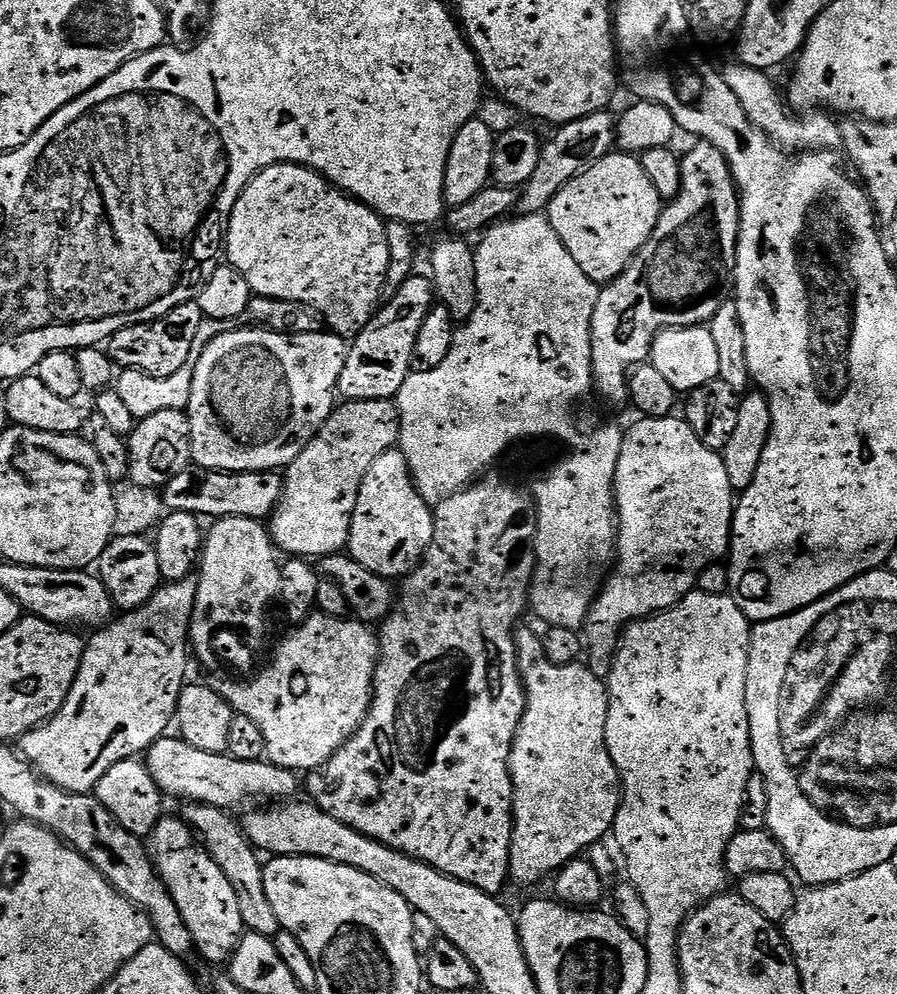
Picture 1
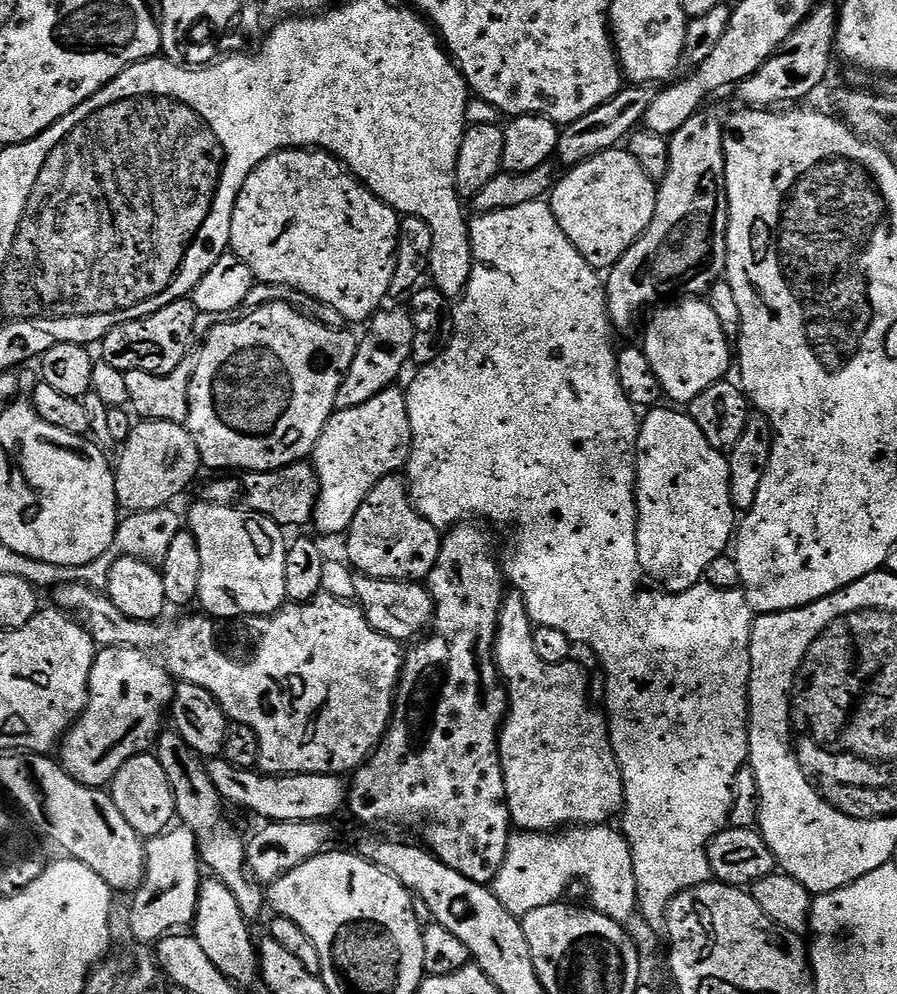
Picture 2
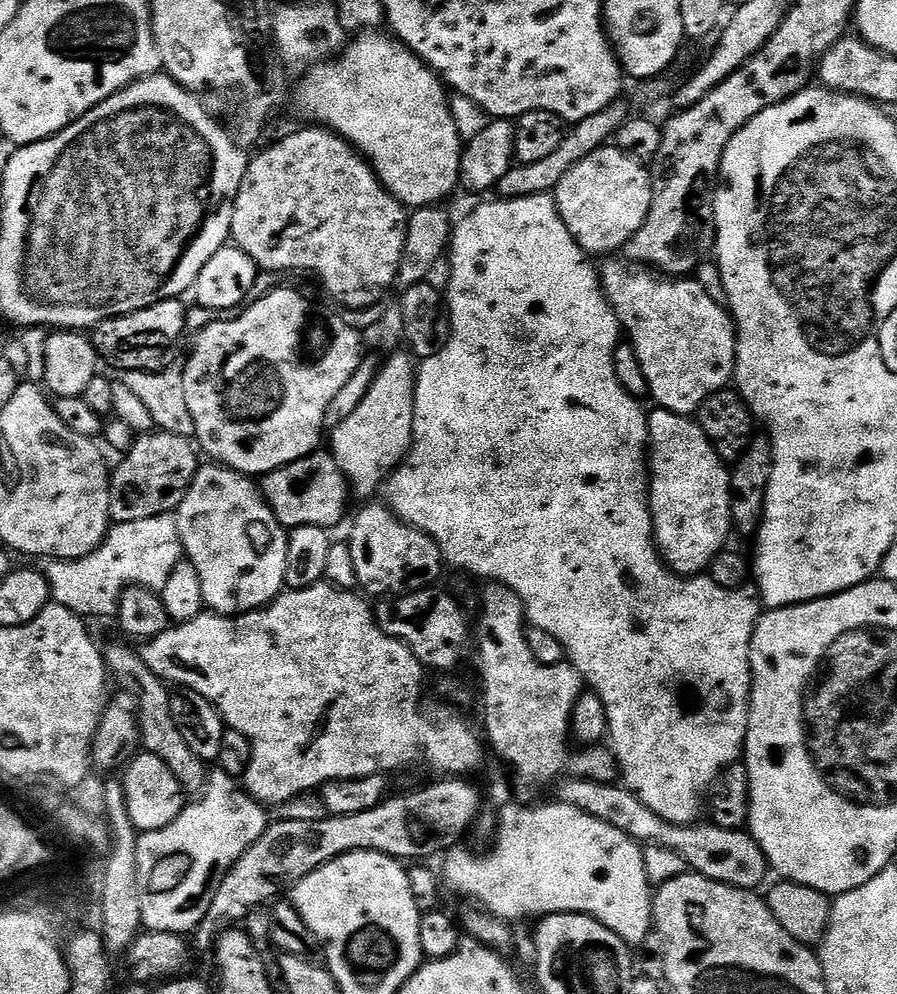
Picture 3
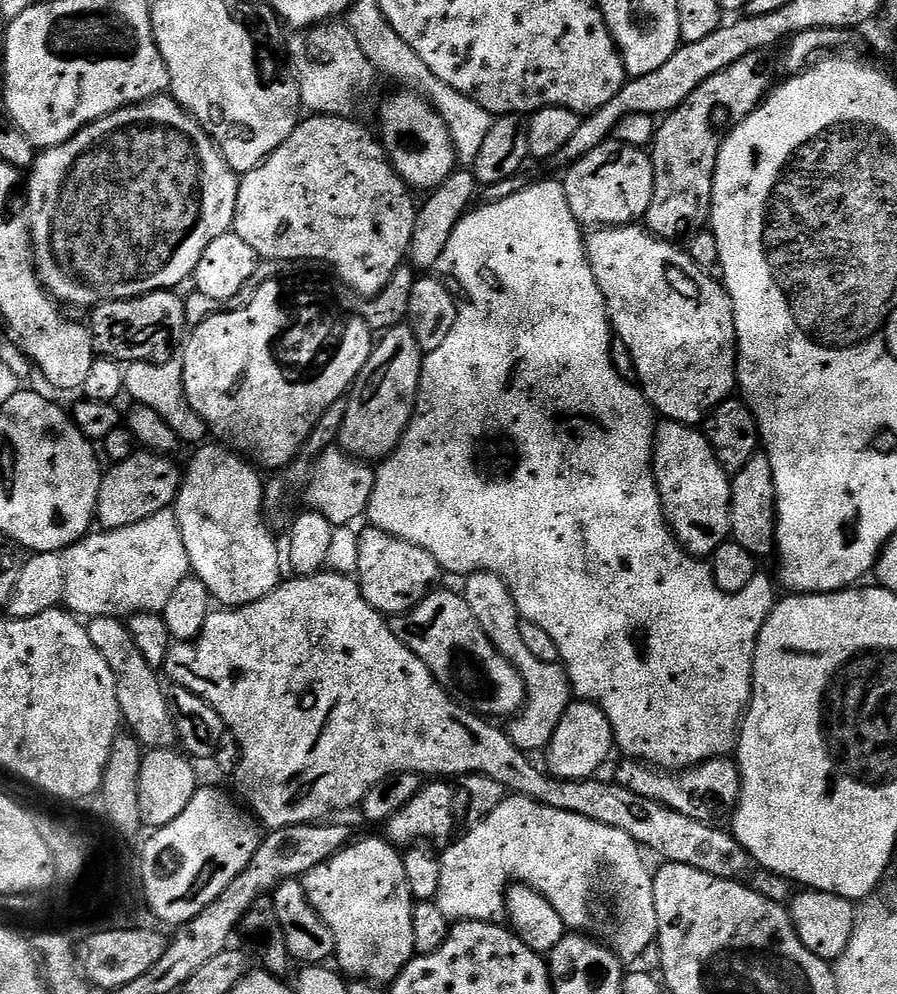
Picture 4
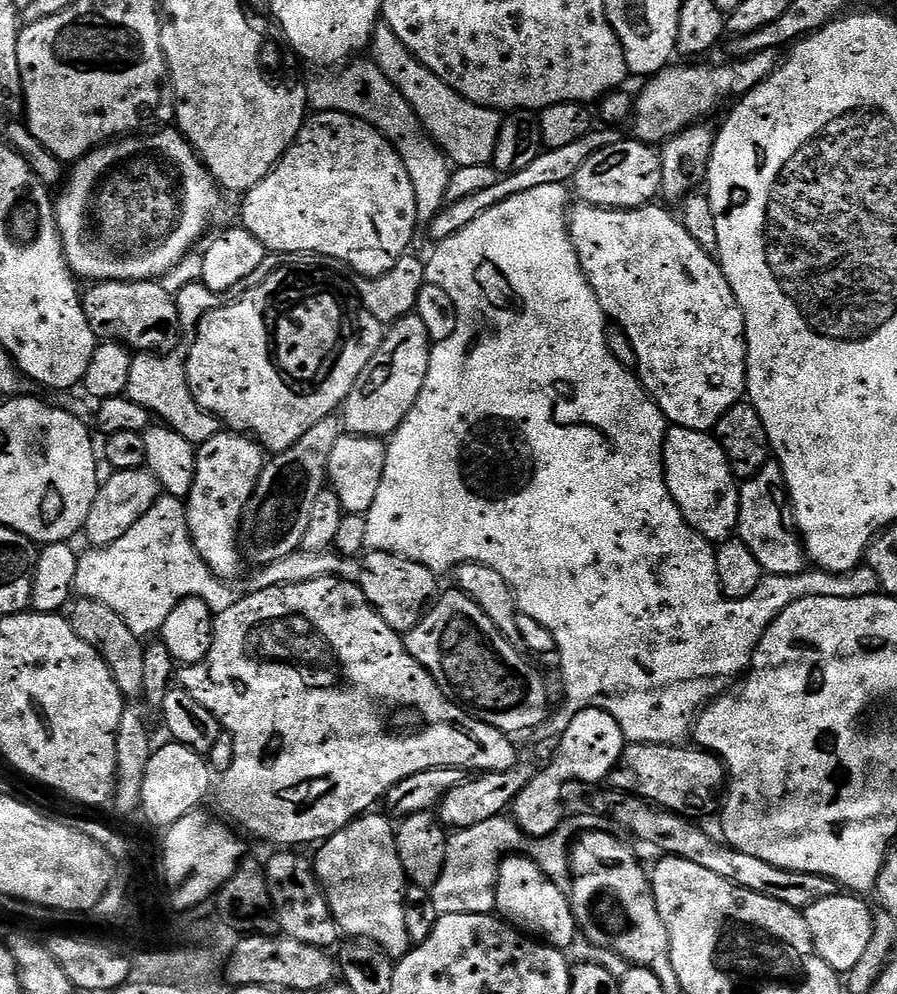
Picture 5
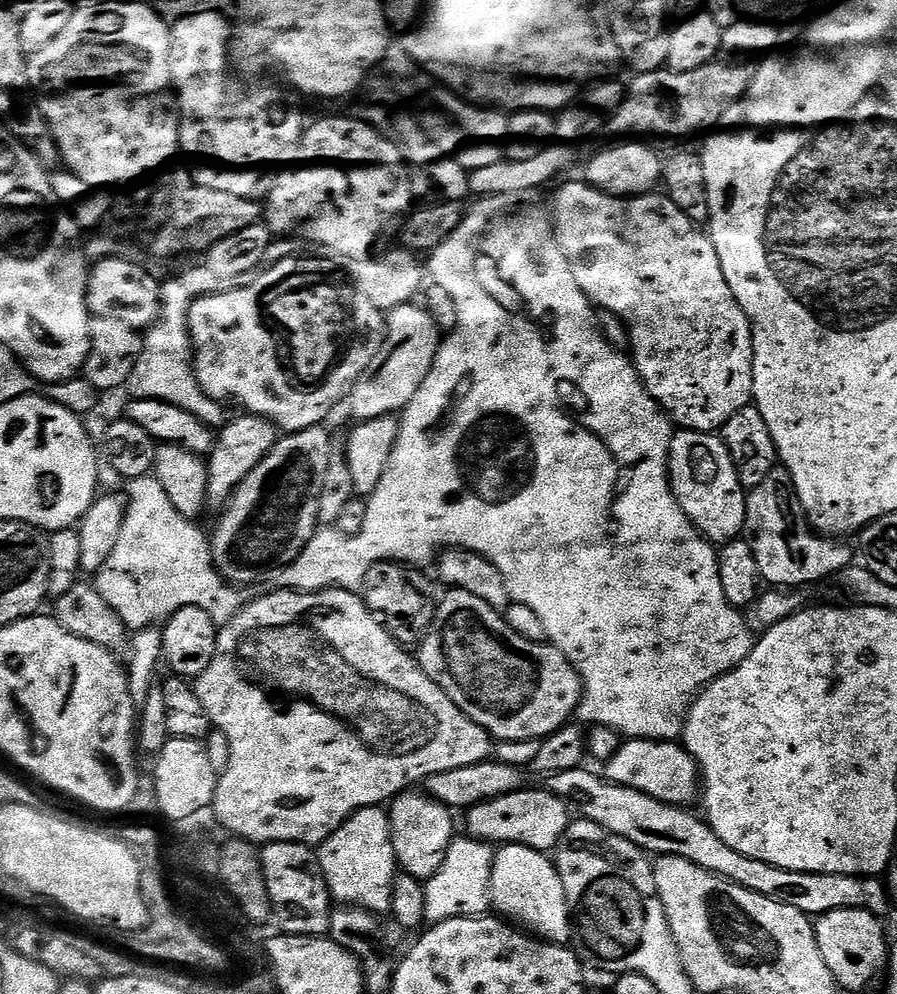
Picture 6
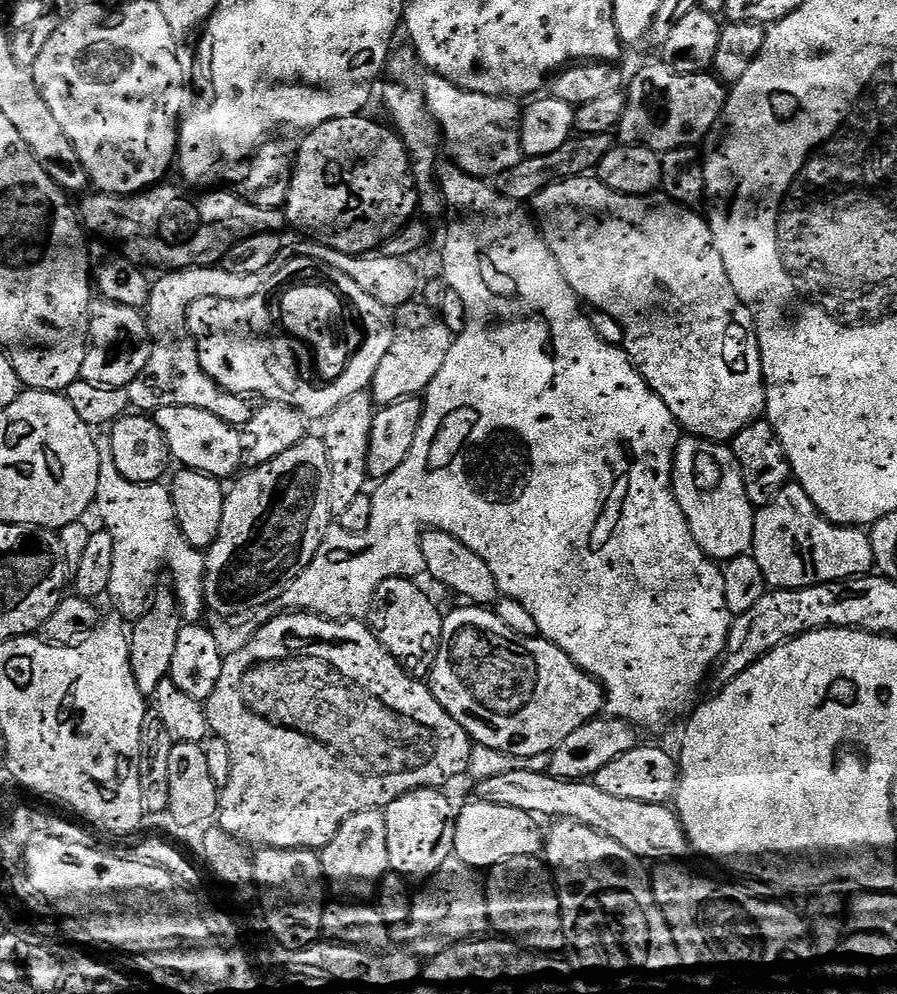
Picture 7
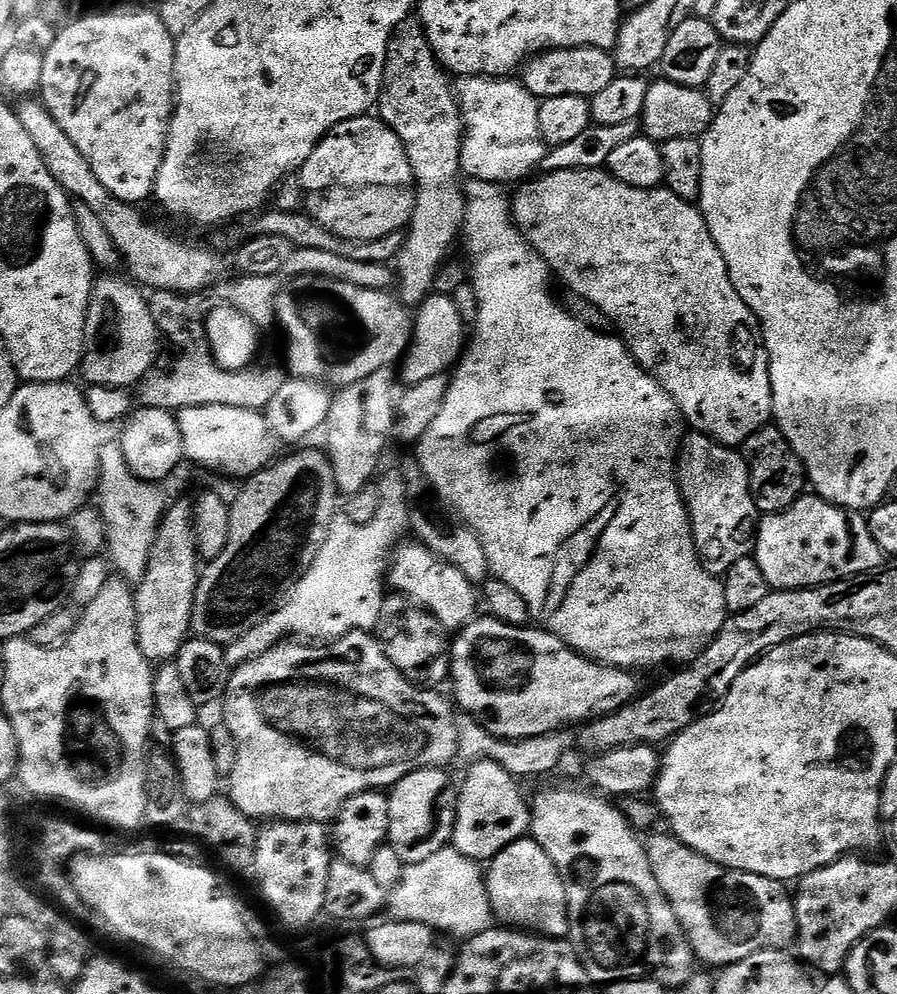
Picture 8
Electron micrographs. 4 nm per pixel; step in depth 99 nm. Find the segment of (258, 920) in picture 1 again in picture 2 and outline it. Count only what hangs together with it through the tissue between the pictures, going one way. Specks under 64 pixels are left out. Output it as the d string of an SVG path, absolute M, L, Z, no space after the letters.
M175 730L161 731L156 737L154 755L162 762L162 770L170 782L170 790L174 790L174 806L179 823L188 828L196 839L196 851L200 854L200 863L208 868L215 879L222 881L226 890L234 894L238 901L238 910L242 910L244 919L255 922L266 912L266 892L248 875L248 850L245 837L240 837L232 829L230 821L224 817L225 800L220 797L214 782L208 774L201 757L186 746L186 742Z

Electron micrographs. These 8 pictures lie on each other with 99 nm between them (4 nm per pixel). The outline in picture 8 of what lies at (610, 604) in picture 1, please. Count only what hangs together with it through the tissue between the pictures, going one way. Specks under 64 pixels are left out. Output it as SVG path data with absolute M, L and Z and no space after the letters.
M698 431L688 435L680 445L676 479L692 523L700 564L711 576L723 577L734 562L752 556L756 546L758 513L750 490L748 464L737 449L727 444L719 444Z

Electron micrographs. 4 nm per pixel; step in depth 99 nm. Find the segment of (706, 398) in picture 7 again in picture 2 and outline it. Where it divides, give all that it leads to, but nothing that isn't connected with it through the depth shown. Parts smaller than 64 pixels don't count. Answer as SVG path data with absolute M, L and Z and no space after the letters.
M684 298L681 299L679 302L673 303L671 306L661 307L657 312L660 313L658 313L657 316L649 322L648 329L646 329L644 332L644 341L642 341L642 347L644 353L646 354L646 358L650 358L650 366L654 366L654 374L658 374L658 382L664 388L664 396L667 397L667 399L670 398L672 400L677 400L677 402L672 401L675 402L677 405L687 406L694 397L696 397L698 394L702 394L702 390L706 390L710 386L721 383L721 381L723 381L725 377L727 377L724 375L727 374L728 367L730 367L731 364L733 367L734 364L734 348L733 345L732 348L730 345L728 345L728 340L730 340L729 333L726 333L722 330L722 322L718 322L718 314L714 314L711 303L709 303L707 299Z

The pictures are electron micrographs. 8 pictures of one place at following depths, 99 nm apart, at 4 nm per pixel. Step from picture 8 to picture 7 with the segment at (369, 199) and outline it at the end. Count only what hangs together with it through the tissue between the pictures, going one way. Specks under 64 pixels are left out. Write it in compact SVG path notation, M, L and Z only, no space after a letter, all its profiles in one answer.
M361 114L331 120L305 135L308 137L294 152L292 181L288 183L288 197L282 209L291 227L293 224L300 232L321 236L327 247L351 256L375 253L418 212L416 179L412 177L412 163L408 160L404 143L391 127L383 128L366 117Z

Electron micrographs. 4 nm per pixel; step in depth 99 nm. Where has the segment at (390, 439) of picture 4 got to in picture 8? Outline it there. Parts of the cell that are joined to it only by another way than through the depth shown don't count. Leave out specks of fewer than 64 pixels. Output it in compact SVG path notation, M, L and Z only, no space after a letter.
M429 295L419 305L417 312L420 313L415 313L412 340L402 357L400 372L398 368L399 379L404 379L405 385L426 382L426 378L445 375L466 351L466 325L462 314L458 314L458 306L454 306L451 295Z

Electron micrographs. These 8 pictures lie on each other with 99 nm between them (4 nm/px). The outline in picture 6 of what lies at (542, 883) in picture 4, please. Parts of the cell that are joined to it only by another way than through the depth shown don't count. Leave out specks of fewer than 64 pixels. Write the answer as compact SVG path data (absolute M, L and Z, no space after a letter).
M471 838L453 839L442 866L424 885L426 890L426 921L440 924L455 916L482 916L492 904L492 864L496 853L493 845Z

